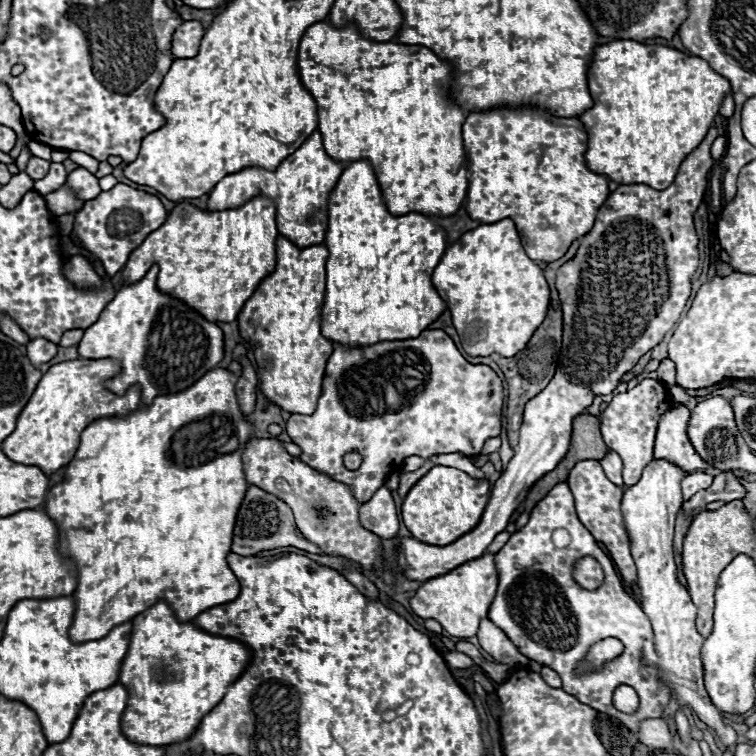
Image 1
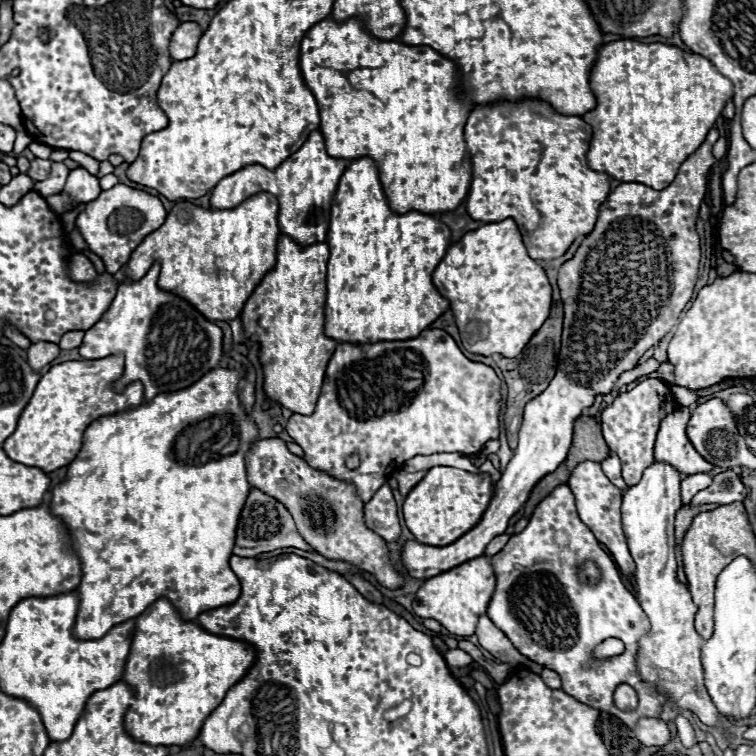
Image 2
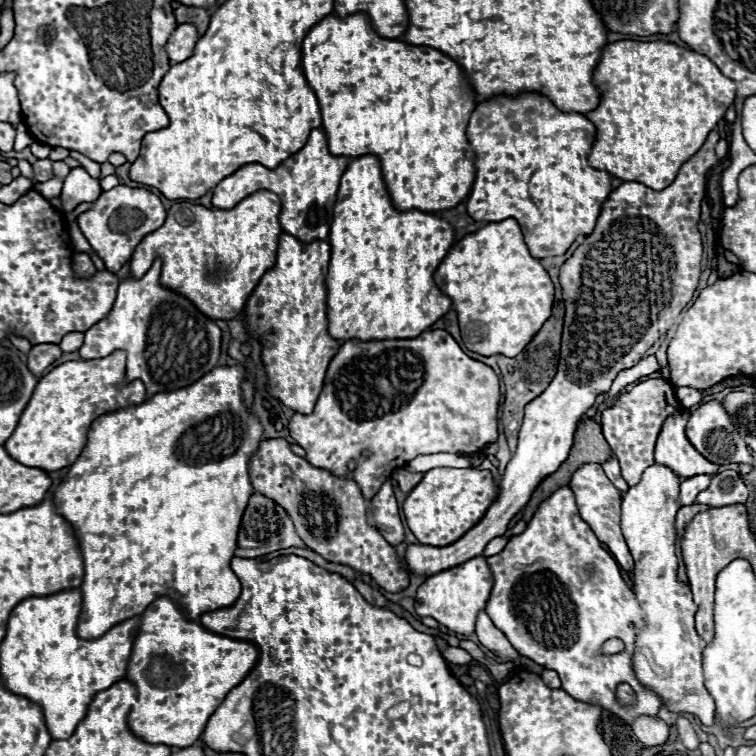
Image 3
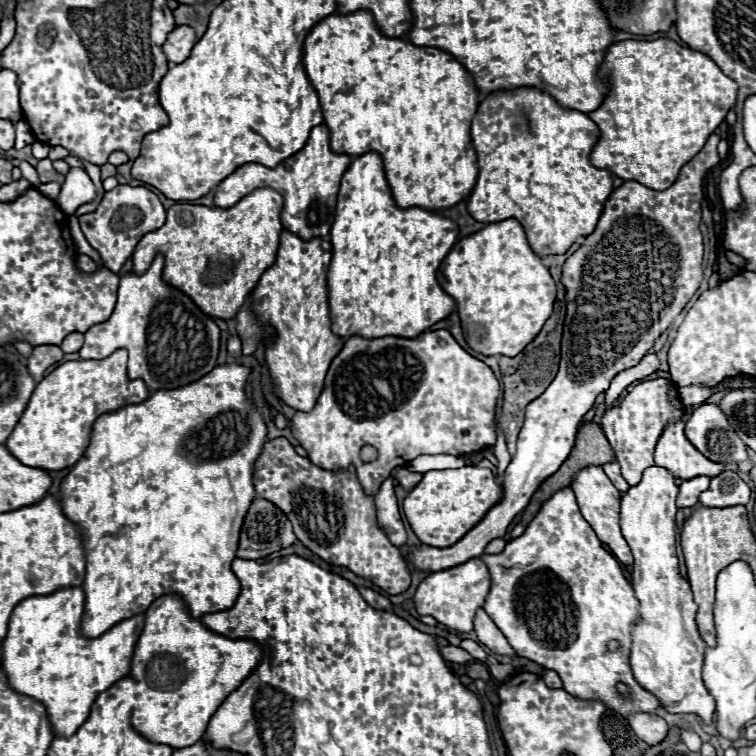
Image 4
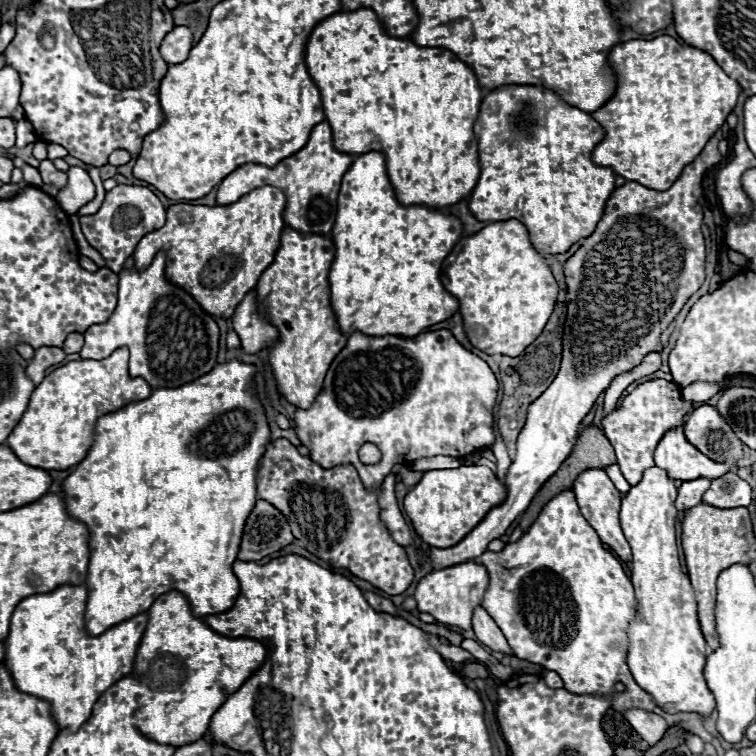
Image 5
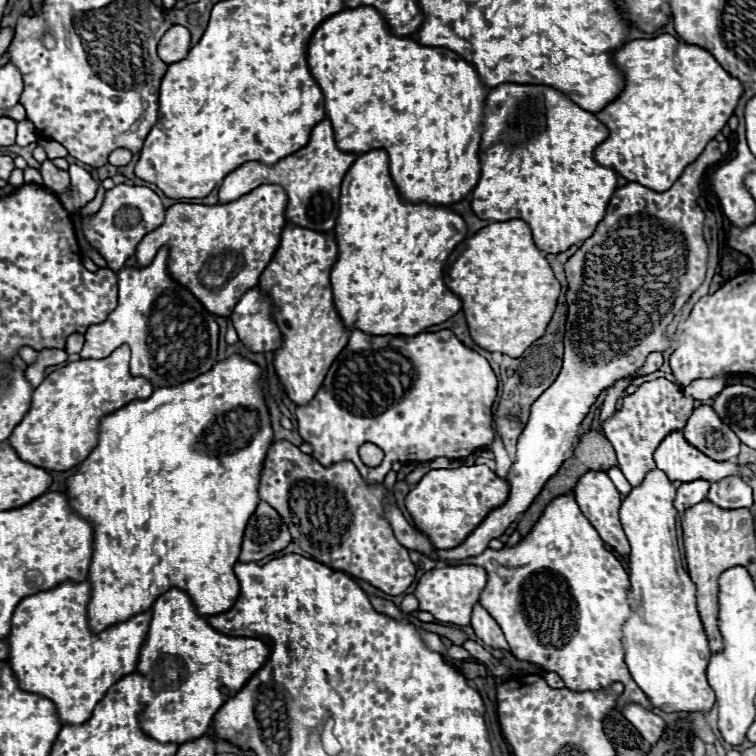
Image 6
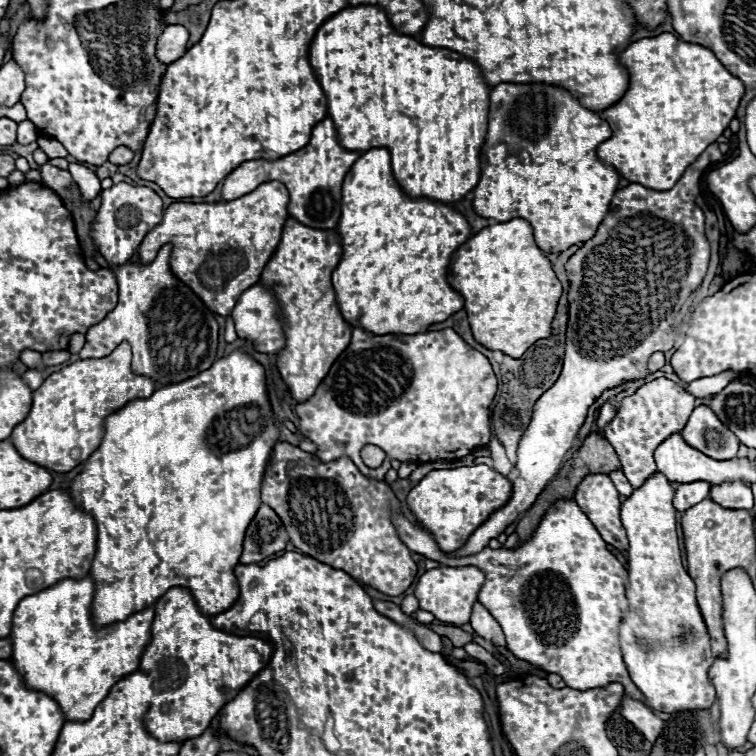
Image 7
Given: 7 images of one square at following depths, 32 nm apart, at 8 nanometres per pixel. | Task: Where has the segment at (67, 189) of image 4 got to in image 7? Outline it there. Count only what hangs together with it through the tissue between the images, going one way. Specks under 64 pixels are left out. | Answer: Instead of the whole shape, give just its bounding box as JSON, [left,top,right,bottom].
[68,164,100,200]

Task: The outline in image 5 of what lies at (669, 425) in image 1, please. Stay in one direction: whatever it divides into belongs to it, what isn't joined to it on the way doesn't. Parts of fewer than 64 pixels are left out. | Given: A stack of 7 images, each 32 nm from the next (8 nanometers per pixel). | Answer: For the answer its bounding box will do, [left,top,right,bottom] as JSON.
[654,426,734,480]

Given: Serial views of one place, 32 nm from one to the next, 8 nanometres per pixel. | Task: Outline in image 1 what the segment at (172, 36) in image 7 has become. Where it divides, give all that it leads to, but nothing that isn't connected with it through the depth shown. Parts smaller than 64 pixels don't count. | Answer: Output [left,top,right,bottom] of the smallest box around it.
[172,20,206,58]

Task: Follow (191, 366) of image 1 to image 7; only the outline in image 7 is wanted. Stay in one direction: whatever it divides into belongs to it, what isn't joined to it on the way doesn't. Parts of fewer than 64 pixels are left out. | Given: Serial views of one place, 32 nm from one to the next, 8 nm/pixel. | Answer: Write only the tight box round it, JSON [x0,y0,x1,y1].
[80,246,218,386]

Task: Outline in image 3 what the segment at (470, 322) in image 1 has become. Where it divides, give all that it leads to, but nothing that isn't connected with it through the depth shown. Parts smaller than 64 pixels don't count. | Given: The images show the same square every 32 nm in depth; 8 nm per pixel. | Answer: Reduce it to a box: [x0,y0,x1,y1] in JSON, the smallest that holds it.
[434,218,554,358]

